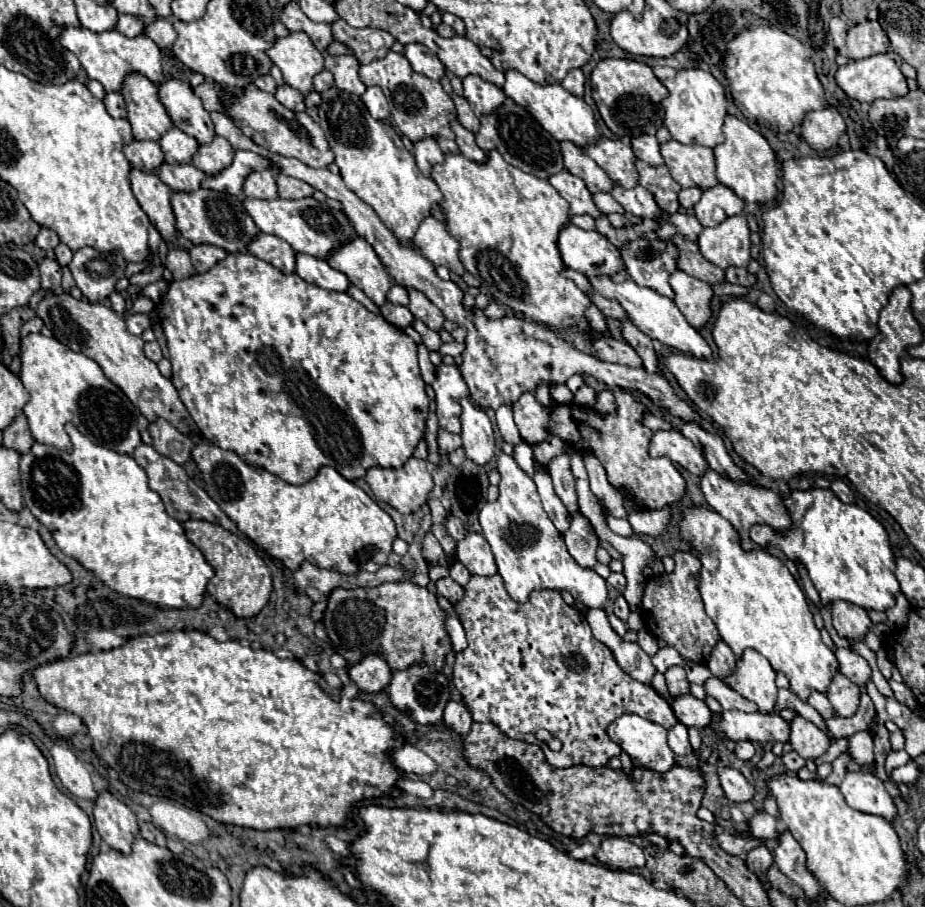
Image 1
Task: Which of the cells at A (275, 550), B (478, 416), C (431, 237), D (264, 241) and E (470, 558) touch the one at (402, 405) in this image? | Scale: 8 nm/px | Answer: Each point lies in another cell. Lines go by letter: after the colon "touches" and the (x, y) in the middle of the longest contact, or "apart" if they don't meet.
A: touches (272, 471)
B: apart
C: apart
D: touches (269, 262)
E: apart

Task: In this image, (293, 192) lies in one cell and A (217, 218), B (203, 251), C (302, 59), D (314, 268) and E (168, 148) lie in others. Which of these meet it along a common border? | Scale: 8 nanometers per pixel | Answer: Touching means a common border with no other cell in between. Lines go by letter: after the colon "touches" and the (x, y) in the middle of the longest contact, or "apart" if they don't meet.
A: apart
B: apart
C: apart
D: apart
E: apart

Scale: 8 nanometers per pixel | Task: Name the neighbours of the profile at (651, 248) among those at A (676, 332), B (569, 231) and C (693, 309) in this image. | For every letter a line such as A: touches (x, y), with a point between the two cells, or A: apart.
A: touches (650, 288)
B: touches (621, 259)
C: touches (668, 282)

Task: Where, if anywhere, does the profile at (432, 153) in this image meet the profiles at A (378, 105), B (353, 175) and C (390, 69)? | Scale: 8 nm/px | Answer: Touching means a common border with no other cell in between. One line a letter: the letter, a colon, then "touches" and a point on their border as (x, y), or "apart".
A: apart
B: touches (418, 167)
C: touches (425, 135)

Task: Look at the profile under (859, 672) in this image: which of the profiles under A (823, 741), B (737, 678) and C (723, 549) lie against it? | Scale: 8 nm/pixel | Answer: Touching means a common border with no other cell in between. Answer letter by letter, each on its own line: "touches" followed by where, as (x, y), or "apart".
A: apart
B: apart
C: touches (836, 660)

